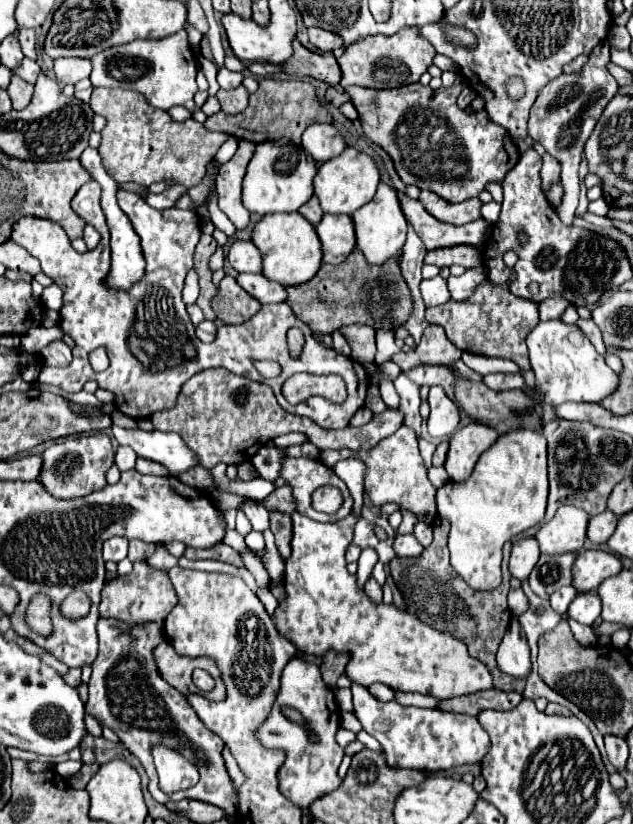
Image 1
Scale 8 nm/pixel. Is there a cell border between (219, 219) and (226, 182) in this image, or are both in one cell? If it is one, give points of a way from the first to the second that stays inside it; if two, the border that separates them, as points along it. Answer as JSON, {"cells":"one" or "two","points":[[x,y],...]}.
{"cells":"two","points":[[216,189],[219,209],[227,215],[237,230]]}

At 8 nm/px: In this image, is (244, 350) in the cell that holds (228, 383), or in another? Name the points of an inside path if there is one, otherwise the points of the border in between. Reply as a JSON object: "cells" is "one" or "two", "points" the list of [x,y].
{"cells":"two","points":[[177,402],[183,385],[193,375],[205,369],[228,369],[235,375],[248,377],[250,380],[258,382],[264,381]]}

